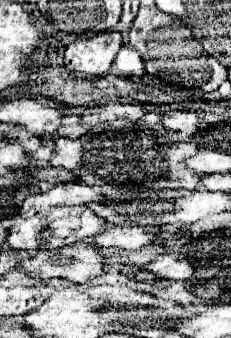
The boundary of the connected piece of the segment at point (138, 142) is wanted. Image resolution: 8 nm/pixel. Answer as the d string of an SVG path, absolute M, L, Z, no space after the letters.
M146 112L138 120L116 120L110 122L110 126L98 126L76 140L58 138L54 148L56 154L50 164L74 170L78 180L94 186L102 186L104 182L114 180L114 176L120 178L122 184L122 178L126 176L144 188L198 190L202 176L186 166L186 160L194 156L198 148L200 146L194 142L172 142L160 116Z

